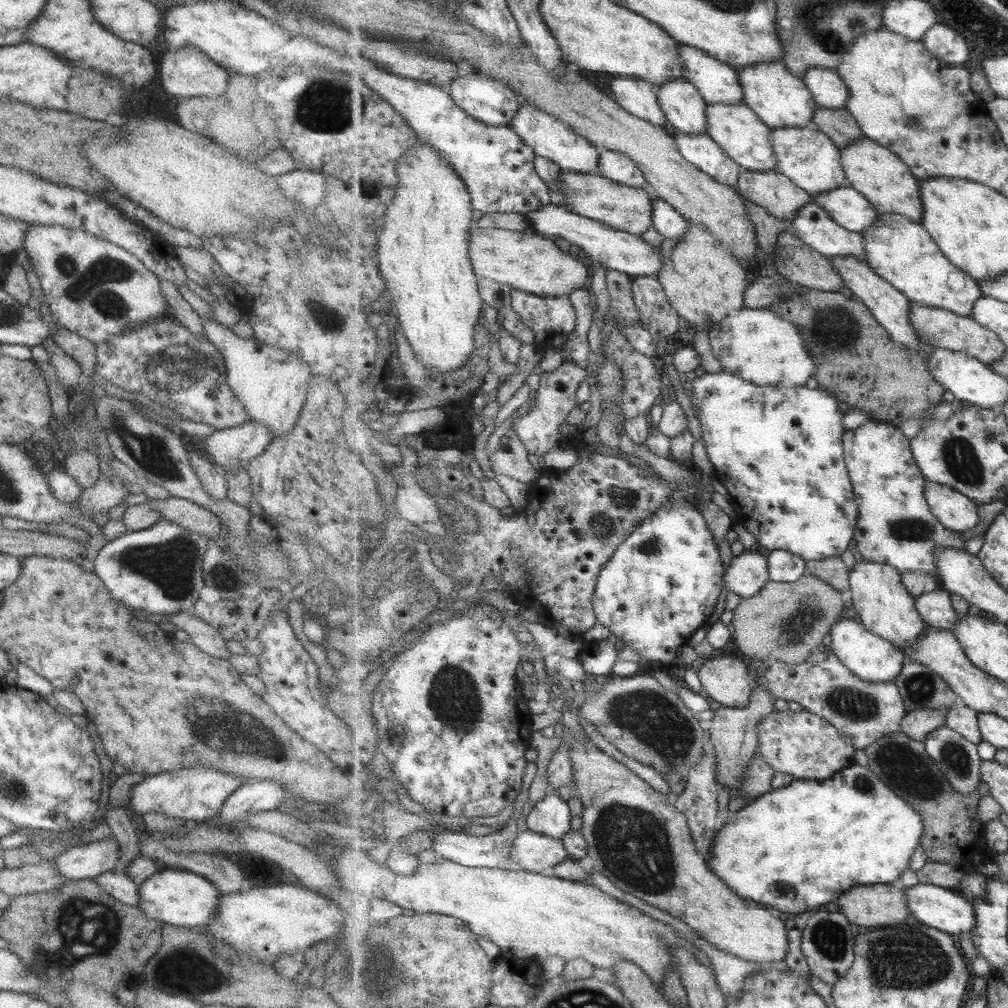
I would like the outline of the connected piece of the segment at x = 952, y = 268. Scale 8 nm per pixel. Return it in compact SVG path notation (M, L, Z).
M902 214L879 215L872 227L862 232L867 262L887 282L895 285L911 302L921 303L933 308L945 310L971 317L975 303L983 297L979 281L968 272L952 264L944 255L934 237L923 224L911 220Z

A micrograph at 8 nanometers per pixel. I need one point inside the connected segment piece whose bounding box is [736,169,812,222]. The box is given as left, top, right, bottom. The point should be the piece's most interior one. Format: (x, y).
(774, 191)

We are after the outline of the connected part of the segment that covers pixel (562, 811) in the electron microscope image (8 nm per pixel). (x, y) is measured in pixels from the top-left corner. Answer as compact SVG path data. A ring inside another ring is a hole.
M549 789L543 799L535 804L525 820L532 831L562 840L571 830L570 804L557 792Z

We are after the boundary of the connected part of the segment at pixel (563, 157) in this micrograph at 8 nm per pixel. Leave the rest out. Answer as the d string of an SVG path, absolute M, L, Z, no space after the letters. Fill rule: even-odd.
M525 102L518 109L510 126L519 133L519 136L522 136L522 139L531 148L535 149L537 155L549 158L558 164L563 171L599 174L601 149L596 147L587 137L581 136L568 124L559 121L550 113L542 111L531 103Z

